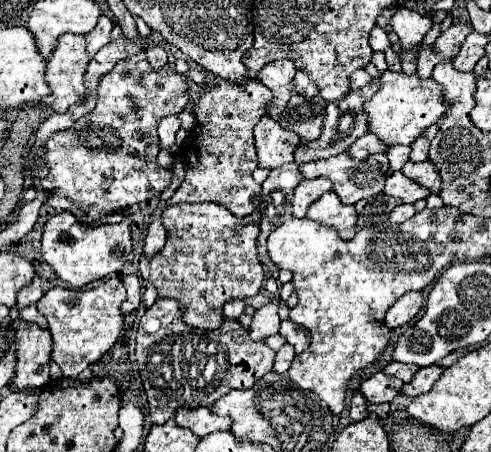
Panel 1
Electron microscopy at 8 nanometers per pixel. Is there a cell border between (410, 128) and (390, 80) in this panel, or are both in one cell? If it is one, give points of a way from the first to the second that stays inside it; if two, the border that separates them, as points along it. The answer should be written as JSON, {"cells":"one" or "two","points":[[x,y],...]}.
{"cells":"one","points":[[413,122],[416,112]]}

